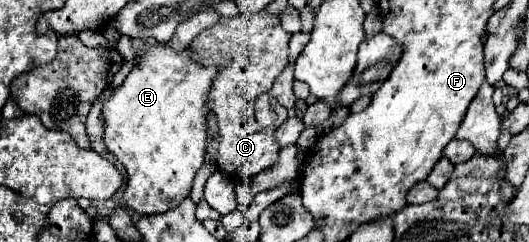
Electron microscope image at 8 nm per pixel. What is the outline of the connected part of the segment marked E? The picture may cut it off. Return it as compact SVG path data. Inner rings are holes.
M157 44L101 108L105 146L127 170L125 206L137 214L161 214L181 204L205 160L205 100L217 68L199 66L187 54L187 48L175 52L167 44Z

